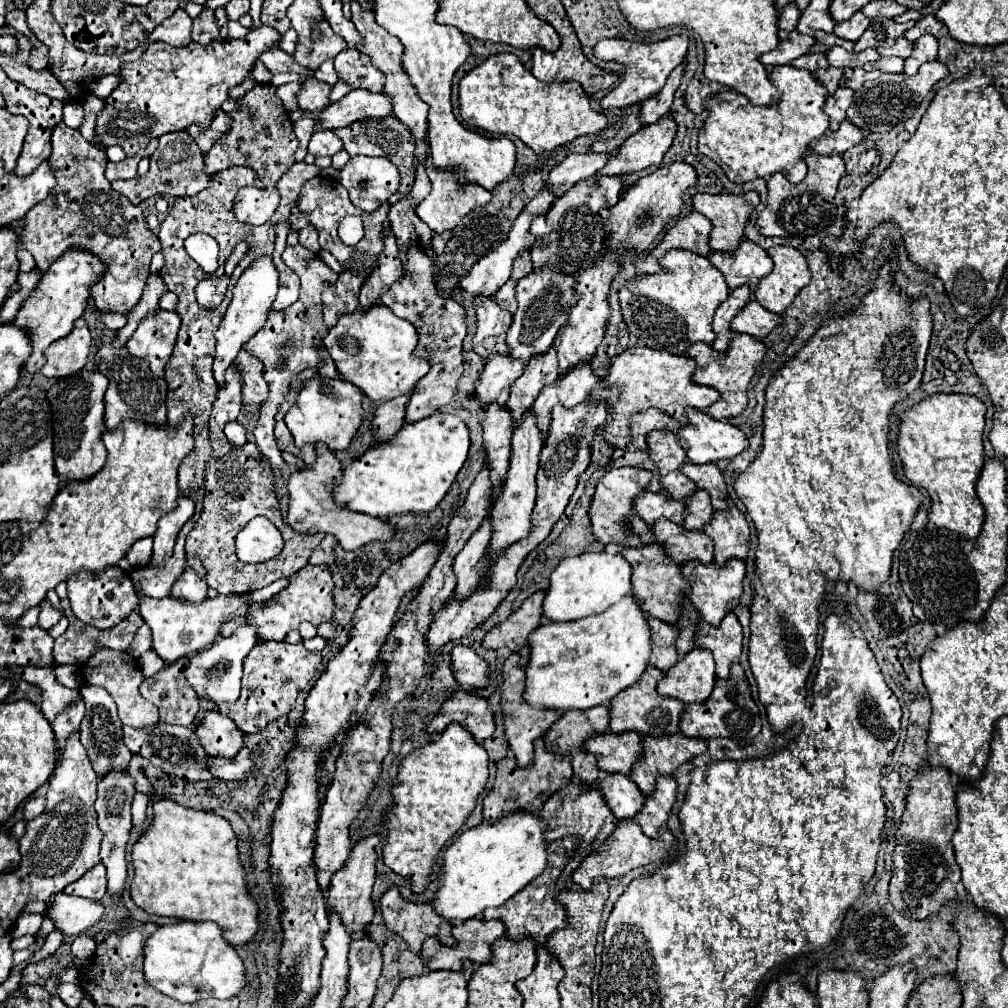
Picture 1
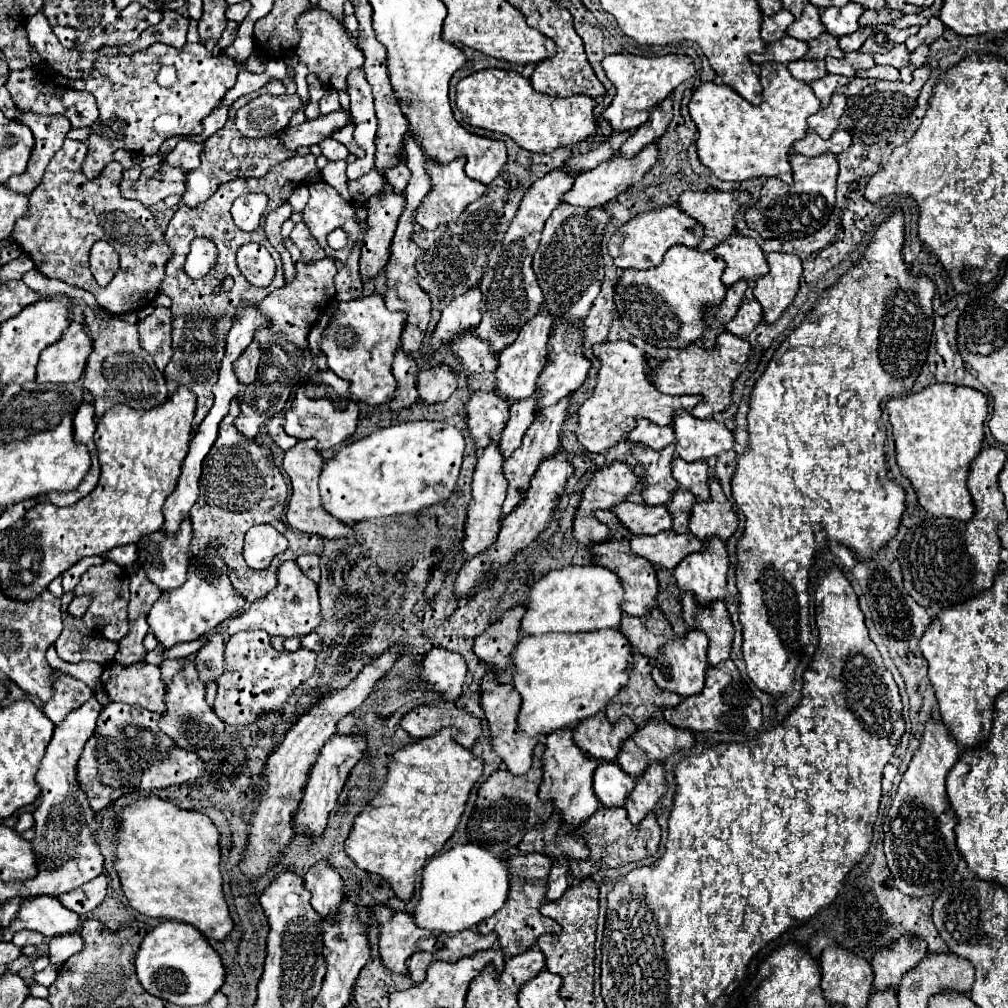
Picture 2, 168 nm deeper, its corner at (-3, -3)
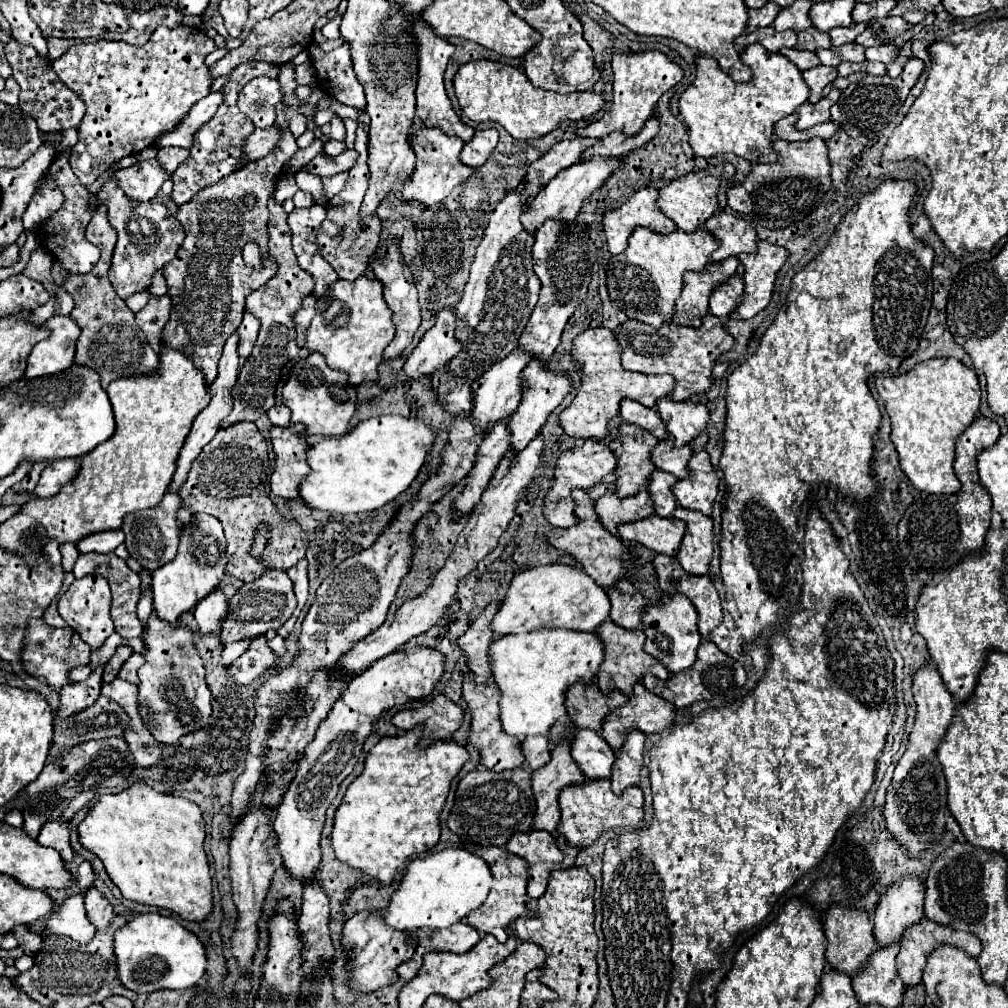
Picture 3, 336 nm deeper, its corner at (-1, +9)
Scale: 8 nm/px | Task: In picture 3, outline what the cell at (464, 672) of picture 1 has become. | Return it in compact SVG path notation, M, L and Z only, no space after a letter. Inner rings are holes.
M414 646L376 660L366 672L354 676L348 682L348 688L344 688L328 716L320 722L314 740L306 746L302 758L298 760L296 776L290 782L280 806L276 808L272 828L278 834L278 850L290 876L304 880L314 878L322 856L320 834L324 828L324 814L336 796L340 782L354 770L354 764L362 754L364 740L372 732L374 722L382 716L382 712L396 704L430 698L436 684L444 676L444 664L446 656L442 652L426 646Z

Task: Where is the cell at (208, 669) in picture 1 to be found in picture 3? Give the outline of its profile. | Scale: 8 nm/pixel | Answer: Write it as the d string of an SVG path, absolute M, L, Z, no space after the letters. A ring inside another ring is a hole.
M214 592L214 596L208 596L194 608L194 618L198 624L198 632L202 636L212 636L220 634L222 630L222 620L226 618L226 600L222 592Z

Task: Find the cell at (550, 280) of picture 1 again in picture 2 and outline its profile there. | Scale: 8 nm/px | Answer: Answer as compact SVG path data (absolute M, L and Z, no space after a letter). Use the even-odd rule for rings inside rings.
M544 306L540 312L522 328L514 344L510 344L500 356L498 356L498 368L496 368L496 392L498 396L506 398L508 404L514 404L518 400L524 400L534 394L536 390L536 380L546 364L546 354L548 354L548 336L552 330L552 316L546 314Z

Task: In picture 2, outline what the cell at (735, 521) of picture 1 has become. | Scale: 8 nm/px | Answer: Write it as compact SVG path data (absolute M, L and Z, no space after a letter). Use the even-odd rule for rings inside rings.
M710 478L708 486L710 486L710 500L706 502L700 500L694 504L690 512L688 528L702 542L708 536L718 536L720 540L726 542L738 528L738 516L732 510L728 498L724 496L720 482L716 478Z

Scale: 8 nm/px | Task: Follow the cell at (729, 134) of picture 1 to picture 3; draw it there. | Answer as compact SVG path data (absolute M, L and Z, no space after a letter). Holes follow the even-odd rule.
M760 44L744 50L742 62L752 68L752 80L736 84L728 74L718 68L710 56L696 58L696 80L680 96L678 108L684 124L688 126L690 146L696 156L714 158L720 154L736 154L752 164L774 164L778 154L772 148L774 124L792 114L810 96L810 88L802 72L794 68L782 54L766 52Z

